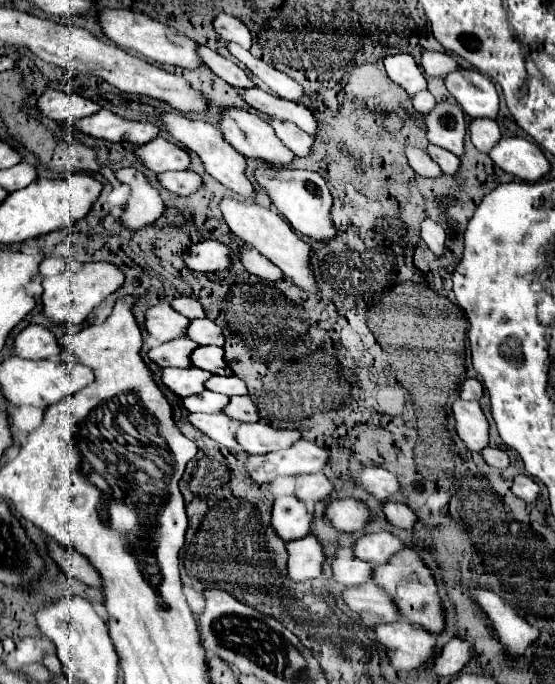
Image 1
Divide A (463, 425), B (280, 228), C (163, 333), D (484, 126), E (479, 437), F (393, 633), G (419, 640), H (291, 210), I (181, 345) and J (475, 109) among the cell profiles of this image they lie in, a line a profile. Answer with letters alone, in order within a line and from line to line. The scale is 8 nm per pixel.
A E
B
C
D
F G
H
I
J

